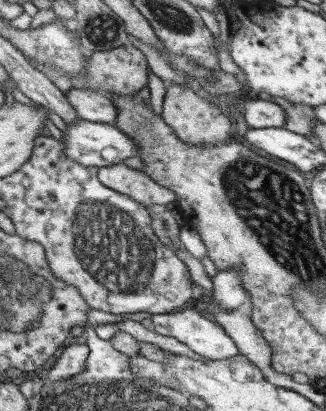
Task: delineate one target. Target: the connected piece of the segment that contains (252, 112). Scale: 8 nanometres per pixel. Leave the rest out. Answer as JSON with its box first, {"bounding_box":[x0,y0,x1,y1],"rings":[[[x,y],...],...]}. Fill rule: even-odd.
{"bounding_box":[240,99,284,128],"rings":[[[248,99],[241,106],[240,113],[250,128],[280,128],[284,124],[284,111],[275,102]]]}

